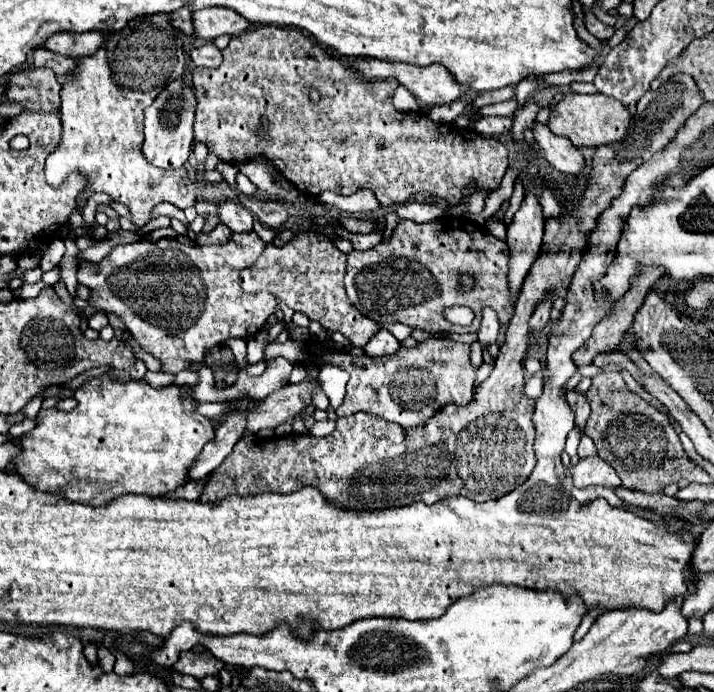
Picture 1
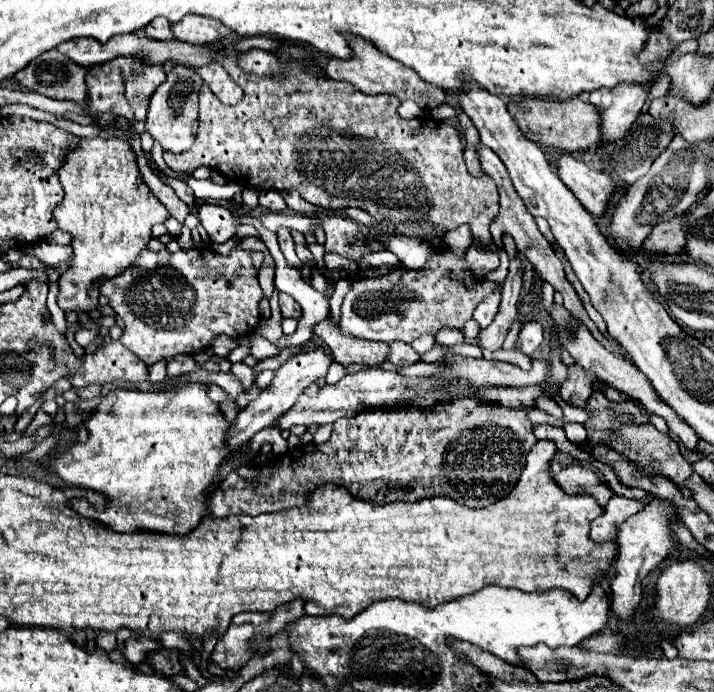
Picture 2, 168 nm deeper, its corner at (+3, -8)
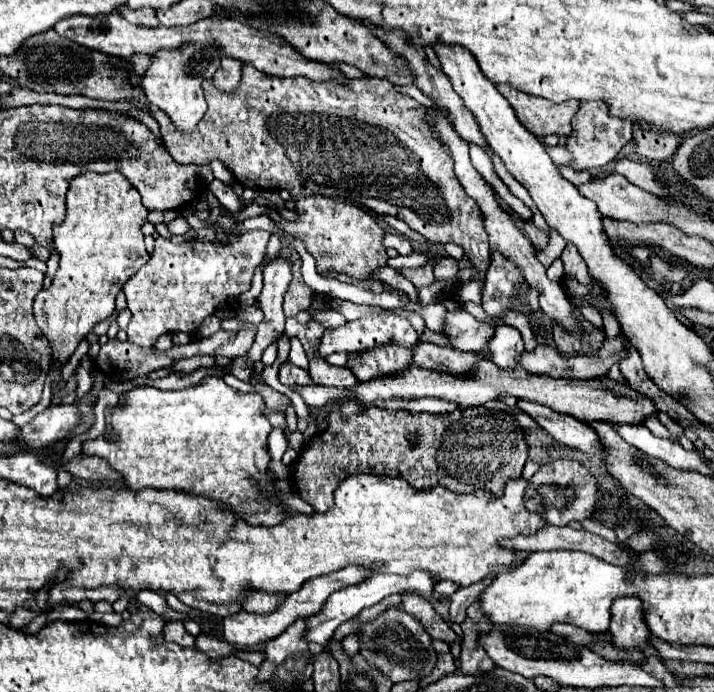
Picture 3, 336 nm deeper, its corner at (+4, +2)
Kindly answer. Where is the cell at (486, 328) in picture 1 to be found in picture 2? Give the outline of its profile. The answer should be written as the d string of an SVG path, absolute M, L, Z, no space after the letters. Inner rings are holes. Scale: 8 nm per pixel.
M494 292L494 296L488 296L486 300L482 300L482 304L478 304L478 308L474 310L474 320L480 324L480 328L490 326L490 322L498 312L498 304L500 304L500 292Z

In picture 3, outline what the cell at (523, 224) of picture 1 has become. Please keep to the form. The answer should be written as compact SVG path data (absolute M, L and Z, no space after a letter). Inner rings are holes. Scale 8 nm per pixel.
M447 312L443 330L439 332L449 338L449 346L459 352L479 352L493 336L493 326L477 322L469 312Z

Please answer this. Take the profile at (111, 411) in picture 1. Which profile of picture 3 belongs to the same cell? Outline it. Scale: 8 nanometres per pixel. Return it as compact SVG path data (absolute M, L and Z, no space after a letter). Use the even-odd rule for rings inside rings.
M205 376L197 386L185 390L157 390L151 386L139 386L121 398L121 408L113 412L113 436L99 436L97 440L87 440L83 444L83 454L99 456L111 464L117 472L125 476L125 482L131 490L143 488L169 488L169 490L185 490L189 494L205 496L209 500L223 502L233 512L241 514L247 524L261 522L263 526L275 526L285 520L285 508L281 502L263 504L273 496L277 498L277 490L273 486L275 476L269 472L269 448L267 436L271 432L271 424L263 412L265 402L257 392L239 392L223 382L217 376Z

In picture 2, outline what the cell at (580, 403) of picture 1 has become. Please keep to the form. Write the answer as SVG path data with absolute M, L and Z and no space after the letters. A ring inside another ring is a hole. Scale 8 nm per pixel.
M582 366L568 368L568 380L560 386L560 398L574 408L586 408L586 398L592 394L592 382L596 376Z

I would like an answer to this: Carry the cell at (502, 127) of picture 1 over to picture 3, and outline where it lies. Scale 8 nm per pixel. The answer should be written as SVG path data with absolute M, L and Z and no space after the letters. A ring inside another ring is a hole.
M507 84L497 86L497 90L511 104L519 122L531 134L535 134L535 136L547 136L547 134L569 136L571 134L571 118L575 116L577 108L579 108L577 100L553 104L545 98L525 94L525 92L515 90Z

